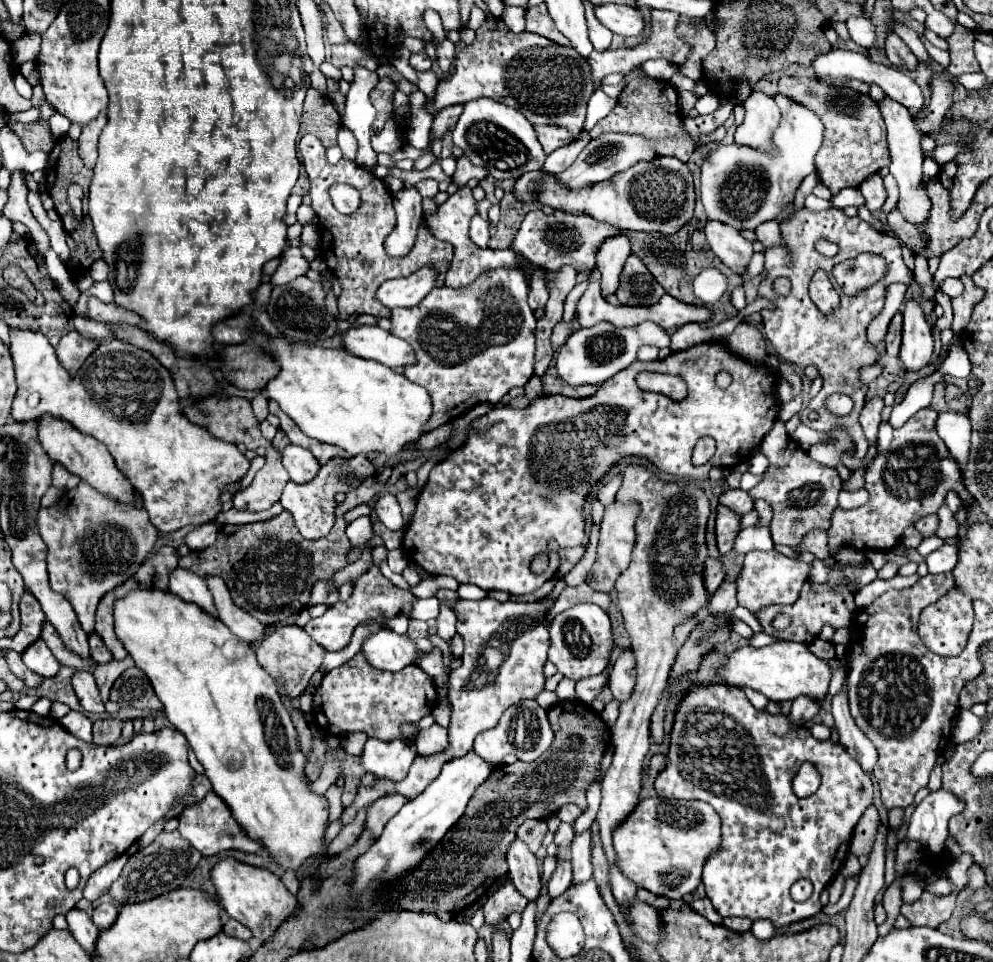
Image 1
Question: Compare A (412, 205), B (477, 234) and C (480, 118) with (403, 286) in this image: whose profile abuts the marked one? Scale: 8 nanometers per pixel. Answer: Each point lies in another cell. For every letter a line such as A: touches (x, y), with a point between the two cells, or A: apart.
A: apart
B: apart
C: apart

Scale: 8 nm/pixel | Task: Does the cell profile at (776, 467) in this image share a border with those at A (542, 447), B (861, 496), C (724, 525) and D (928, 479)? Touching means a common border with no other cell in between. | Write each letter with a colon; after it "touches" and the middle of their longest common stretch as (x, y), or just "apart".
A: touches (767, 432)
B: touches (838, 496)
C: apart
D: touches (830, 517)

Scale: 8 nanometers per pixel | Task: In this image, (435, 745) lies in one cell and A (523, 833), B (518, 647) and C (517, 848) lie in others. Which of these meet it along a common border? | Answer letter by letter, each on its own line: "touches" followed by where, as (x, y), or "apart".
A: apart
B: touches (447, 744)
C: apart

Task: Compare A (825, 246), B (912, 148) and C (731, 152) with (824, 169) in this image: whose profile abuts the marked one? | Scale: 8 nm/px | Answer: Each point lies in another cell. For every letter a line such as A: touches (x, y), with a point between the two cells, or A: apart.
A: apart
B: touches (886, 133)
C: touches (815, 115)

